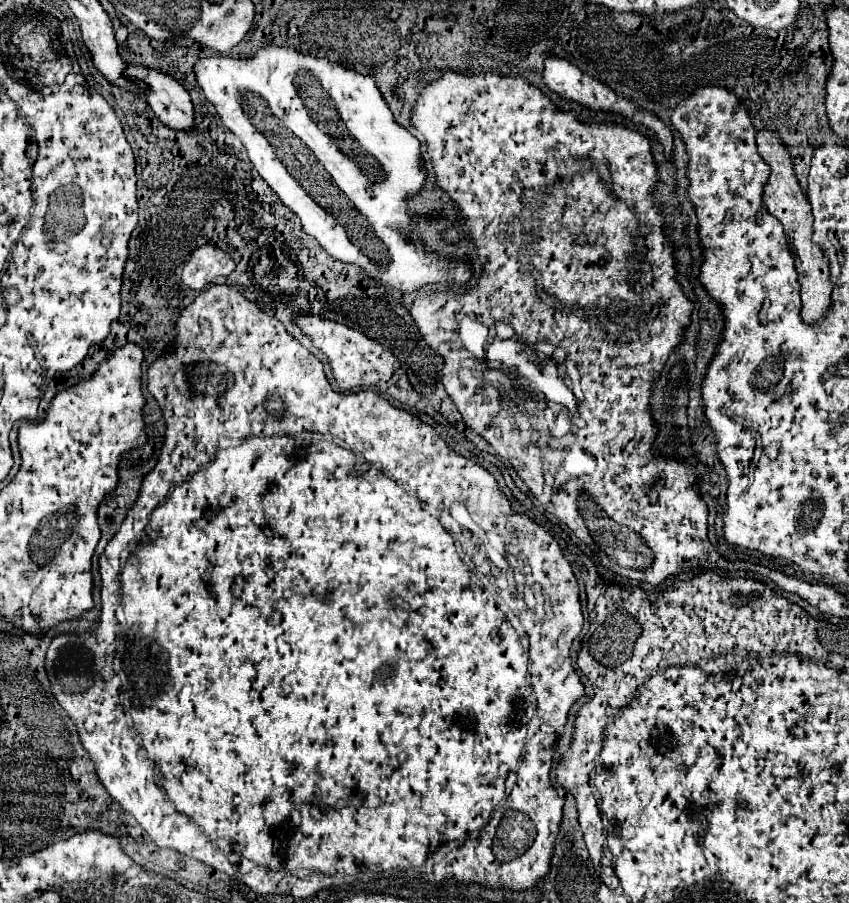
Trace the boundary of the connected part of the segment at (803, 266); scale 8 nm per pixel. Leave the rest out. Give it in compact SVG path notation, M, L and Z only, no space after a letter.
M762 129L760 133L756 133L756 143L758 143L758 153L764 157L764 161L772 167L768 185L764 187L764 203L770 215L774 215L784 231L788 231L790 237L790 247L794 253L794 263L798 269L798 281L802 285L802 319L812 323L818 321L828 309L830 309L830 293L832 293L832 283L830 283L830 267L828 261L822 253L822 249L818 245L814 245L812 241L812 209L810 209L810 201L806 199L804 191L800 189L800 183L794 175L794 167L792 167L792 157L784 145L784 141L780 139L780 135L776 131L770 129Z

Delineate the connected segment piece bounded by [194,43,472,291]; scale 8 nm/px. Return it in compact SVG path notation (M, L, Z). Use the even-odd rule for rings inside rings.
M264 43L252 57L242 59L226 55L200 57L194 63L194 77L206 99L216 107L222 123L242 141L248 159L260 177L272 187L282 203L302 219L304 231L334 259L354 263L374 281L392 285L400 291L414 291L428 283L452 283L452 289L456 291L470 279L472 271L468 263L436 259L408 241L400 229L386 223L406 221L412 225L416 221L408 215L408 195L422 189L424 169L420 161L420 141L394 121L374 77L356 73L326 57L314 57L294 47L272 43ZM350 139L356 143L356 151L350 149ZM344 197L350 201L352 209L340 207L340 199Z

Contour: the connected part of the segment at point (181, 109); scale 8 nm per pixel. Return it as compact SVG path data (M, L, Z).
M128 63L128 67L124 69L124 77L148 85L148 89L142 95L164 125L176 131L192 129L194 109L190 95L184 89L184 85L180 85L170 73Z

